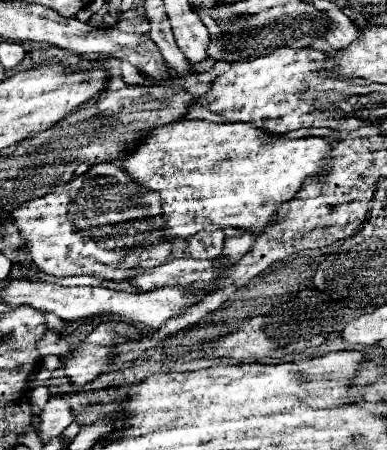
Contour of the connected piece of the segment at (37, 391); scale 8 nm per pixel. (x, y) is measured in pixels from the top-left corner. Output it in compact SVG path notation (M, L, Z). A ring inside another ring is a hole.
M39 386L29 393L29 401L31 404L38 406L40 409L46 405L49 399L49 389L45 386Z

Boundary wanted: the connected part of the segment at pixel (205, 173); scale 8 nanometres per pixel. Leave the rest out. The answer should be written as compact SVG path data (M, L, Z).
M183 119L183 121L177 121L177 123L169 123L169 125L163 125L159 129L153 129L147 139L143 143L139 143L139 147L121 163L125 171L129 171L129 175L143 183L145 187L153 189L153 191L159 191L161 195L161 205L163 205L163 215L167 219L167 223L164 224L165 230L163 237L191 237L195 233L199 233L201 229L209 227L209 225L219 225L219 227L239 227L239 229L247 229L251 233L263 233L265 227L269 227L273 223L273 217L277 213L277 209L291 201L299 189L303 187L305 179L309 179L311 175L319 175L319 171L323 169L325 163L331 161L331 143L325 139L325 137L303 137L303 139L287 139L287 137L265 137L263 131L259 131L257 127L251 127L251 123L211 123L211 121L189 121L189 119Z

